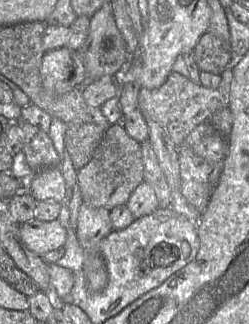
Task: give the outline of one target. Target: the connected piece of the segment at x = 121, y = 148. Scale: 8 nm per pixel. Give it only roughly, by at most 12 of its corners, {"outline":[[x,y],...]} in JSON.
{"outline":[[122,123],[77,171],[83,203],[111,211],[144,181],[141,144]]}

